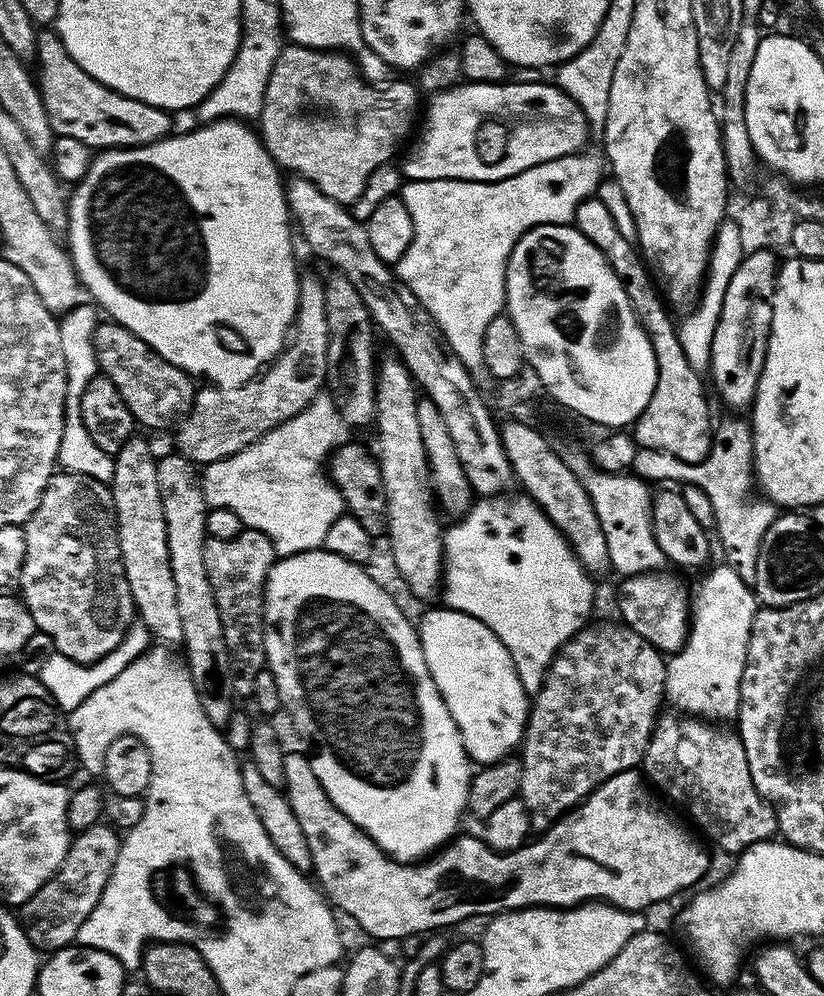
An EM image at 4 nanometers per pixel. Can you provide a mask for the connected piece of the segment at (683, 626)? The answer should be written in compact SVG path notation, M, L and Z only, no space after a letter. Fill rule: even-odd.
M649 570L623 581L624 597L620 600L619 619L638 634L642 634L642 638L646 638L646 642L653 644L659 652L675 654L688 640L690 604L686 596L684 600L684 592L674 577L660 575L664 574Z

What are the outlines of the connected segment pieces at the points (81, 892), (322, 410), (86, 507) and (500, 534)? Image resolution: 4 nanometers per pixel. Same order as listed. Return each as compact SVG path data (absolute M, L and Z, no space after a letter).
M107 822L75 833L59 870L25 904L19 905L18 919L26 938L37 950L66 948L76 940L82 922L90 918L90 910L98 906L106 890L106 882L110 882L121 839L121 833L116 833Z
M331 395L315 396L306 410L294 414L294 418L282 422L274 430L258 438L258 442L246 446L238 454L203 465L200 485L204 491L204 503L209 508L234 510L245 528L253 528L270 538L270 542L276 547L277 557L319 549L326 538L326 530L330 530L337 518L346 512L342 494L326 471L326 461L345 443L344 431L344 419L340 417L340 411L336 409Z
M63 470L57 471L48 480L48 485L40 497L38 506L31 518L22 527L24 530L24 561L20 567L18 587L24 605L28 608L28 613L32 615L32 621L34 621L41 633L44 631L52 639L52 644L56 647L53 649L59 655L70 658L79 664L93 664L96 660L101 660L103 656L110 654L110 650L114 650L114 646L118 646L118 642L122 642L122 638L128 633L129 628L134 623L132 591L126 582L126 574L124 573L124 559L122 558L120 539L116 529L116 511L114 510L114 498L112 497L111 487L98 482L94 478L86 478L86 474L74 474L73 472Z
M519 494L519 496L505 496L505 495L498 495L498 496L492 496L492 497L479 497L467 510L467 512L458 520L455 521L453 524L454 526L448 527L445 529L444 532L444 570L442 573L442 596L445 596L446 600L445 603L447 604L447 607L453 608L458 612L464 612L468 616L472 616L475 618L475 620L478 620L482 622L485 626L487 626L488 629L491 630L493 634L495 634L496 637L502 642L504 646L506 646L507 652L510 654L511 661L514 662L515 666L515 672L518 674L519 681L522 682L522 686L524 688L524 691L527 692L528 695L533 696L536 694L537 690L541 688L541 684L544 681L544 676L548 670L548 665L552 663L553 657L556 655L557 652L559 652L559 648L561 648L566 641L570 639L570 637L573 636L574 633L579 632L581 628L584 626L584 623L587 621L586 616L589 614L593 604L594 604L594 584L592 581L593 577L586 571L586 569L583 567L579 559L577 559L571 545L567 541L567 539L564 537L564 535L559 531L559 529L556 528L555 524L553 524L552 521L549 520L547 515L545 515L544 511L541 510L537 503L531 499L531 497L525 495L525 494Z

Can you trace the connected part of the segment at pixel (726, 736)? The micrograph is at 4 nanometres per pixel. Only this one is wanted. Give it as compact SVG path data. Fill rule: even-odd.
M667 714L661 715L656 721L656 728L652 732L650 742L646 746L646 754L642 761L642 772L646 777L647 783L651 785L657 793L665 792L670 799L676 804L681 804L686 811L692 815L692 820L721 848L724 852L733 852L733 854L739 854L748 849L752 844L757 844L763 840L772 840L777 835L778 829L776 827L776 811L772 809L771 804L764 799L757 788L754 786L754 778L750 778L750 766L746 762L746 750L742 746L739 735L735 731L727 732L727 727L717 726L715 723L709 722L703 718L697 718L695 716L689 716L687 714Z

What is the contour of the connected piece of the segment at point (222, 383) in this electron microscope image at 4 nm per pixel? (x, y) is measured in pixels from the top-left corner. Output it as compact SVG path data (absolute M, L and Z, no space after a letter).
M240 118L214 120L201 123L193 132L181 136L169 134L153 144L137 148L106 148L97 151L88 164L86 174L76 181L68 201L68 231L66 251L76 268L83 291L93 296L101 309L109 312L111 319L130 330L142 342L146 342L166 362L178 366L193 378L199 378L217 388L239 388L256 379L265 366L280 355L290 336L290 329L296 319L296 303L300 282L296 272L296 260L292 257L292 240L288 237L290 213L286 184L280 175L281 169L273 160L264 141L255 131L247 128Z

